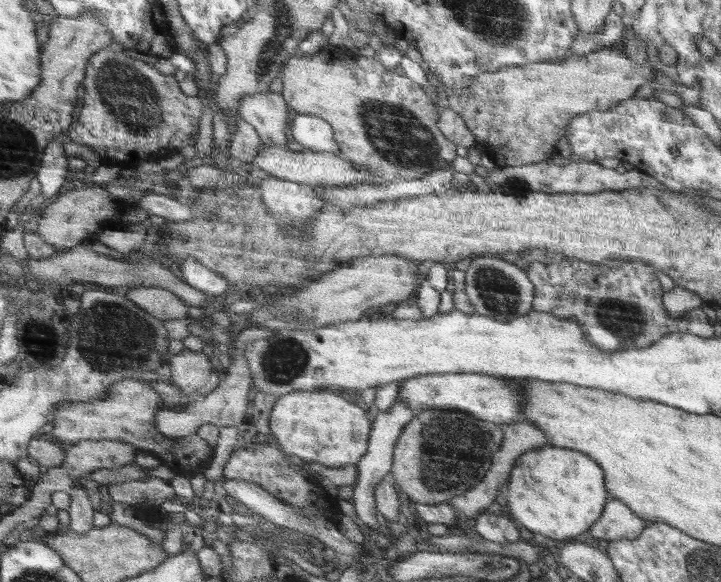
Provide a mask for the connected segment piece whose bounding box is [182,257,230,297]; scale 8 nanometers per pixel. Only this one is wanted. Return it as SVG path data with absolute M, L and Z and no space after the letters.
M188 257L182 266L182 271L189 284L216 297L230 292L229 280L199 260L196 257Z

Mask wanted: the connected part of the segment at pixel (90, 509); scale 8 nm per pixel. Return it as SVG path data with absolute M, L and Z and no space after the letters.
M77 480L77 485L70 495L70 508L68 510L71 520L69 529L80 534L86 534L96 529L96 508L92 506L92 500L88 496L88 488L82 480Z

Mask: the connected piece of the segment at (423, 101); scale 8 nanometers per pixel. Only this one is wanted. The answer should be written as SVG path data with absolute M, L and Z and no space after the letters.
M313 54L310 56L296 56L290 55L284 62L282 70L279 72L279 78L283 82L283 90L281 95L286 101L286 105L290 112L295 114L308 114L318 116L326 121L333 130L335 134L335 141L339 146L339 154L343 156L346 160L350 161L355 167L364 167L367 168L373 175L377 177L384 178L384 182L388 180L410 180L410 179L419 179L421 176L427 175L429 172L436 170L436 152L438 152L438 169L444 168L446 165L450 165L454 158L456 158L456 146L452 146L452 141L445 137L443 134L440 134L441 130L436 128L436 120L438 120L438 110L436 106L430 102L428 96L420 90L418 83L412 82L410 78L406 78L406 75L400 65L392 70L379 64L377 58L373 57L363 57L359 56L359 60L356 61L354 58L348 60L341 59L324 59L322 54Z

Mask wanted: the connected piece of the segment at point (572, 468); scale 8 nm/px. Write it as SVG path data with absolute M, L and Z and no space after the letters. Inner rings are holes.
M551 444L536 448L520 456L520 464L512 470L508 480L508 500L506 504L512 518L524 524L532 532L540 532L544 540L563 540L575 538L600 520L610 498L607 493L607 474L599 462L592 460L587 453L566 448L554 447ZM542 466L552 466L542 472Z

